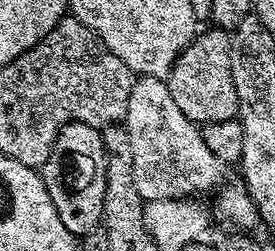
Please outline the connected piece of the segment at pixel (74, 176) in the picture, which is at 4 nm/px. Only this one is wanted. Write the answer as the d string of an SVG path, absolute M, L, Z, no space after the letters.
M72 121L57 133L51 155L43 167L45 186L63 219L63 227L75 235L95 231L103 221L103 191L105 190L105 148L101 130L87 123Z

